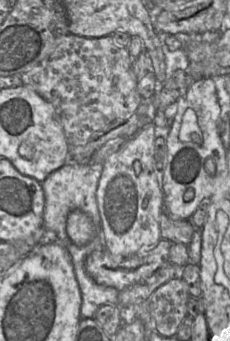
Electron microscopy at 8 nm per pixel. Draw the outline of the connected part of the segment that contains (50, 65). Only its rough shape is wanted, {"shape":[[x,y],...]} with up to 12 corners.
{"shape":[[70,33],[21,78],[69,146],[143,102],[128,49]]}

